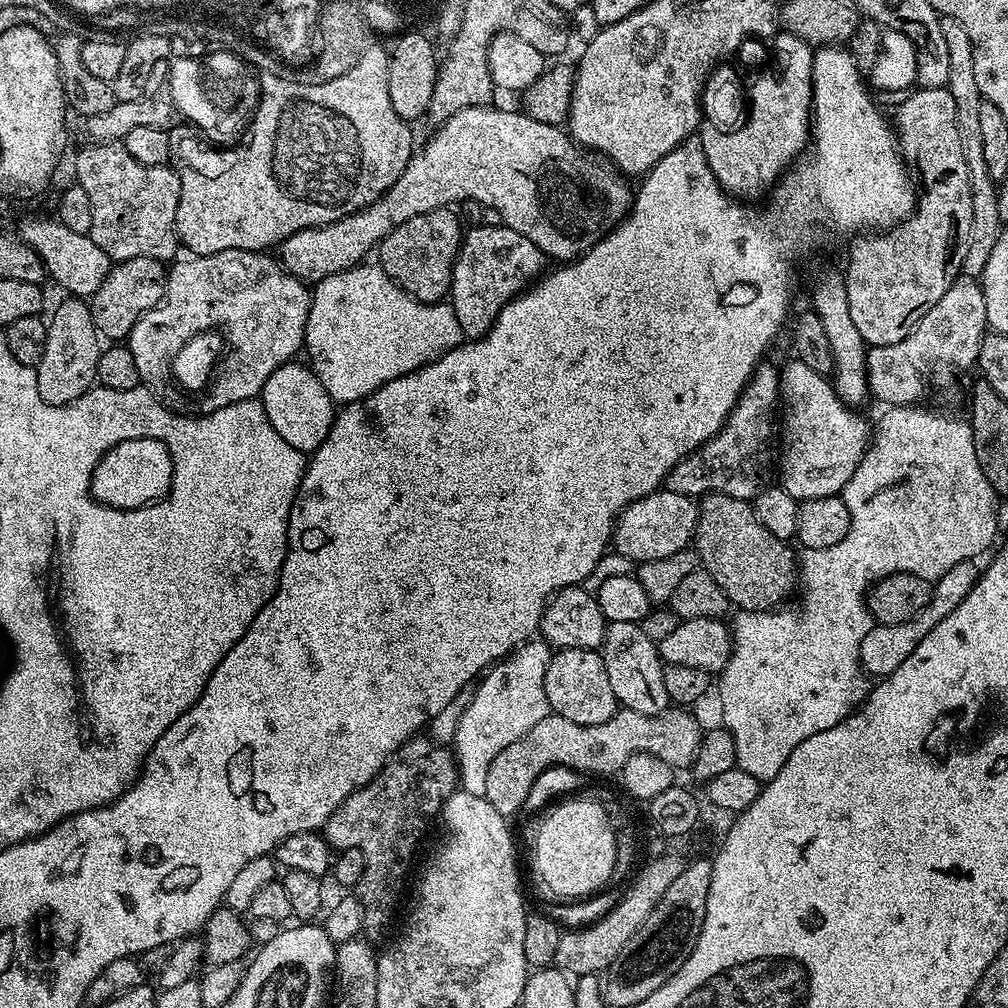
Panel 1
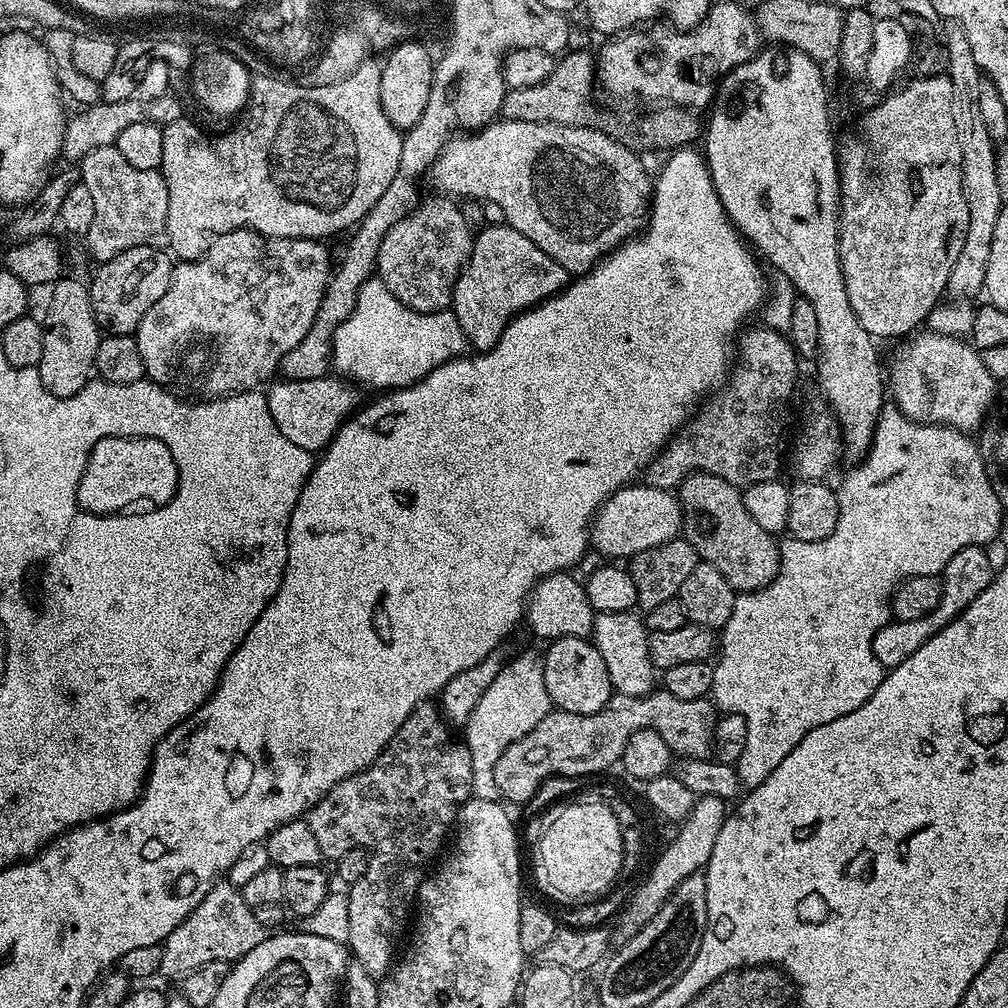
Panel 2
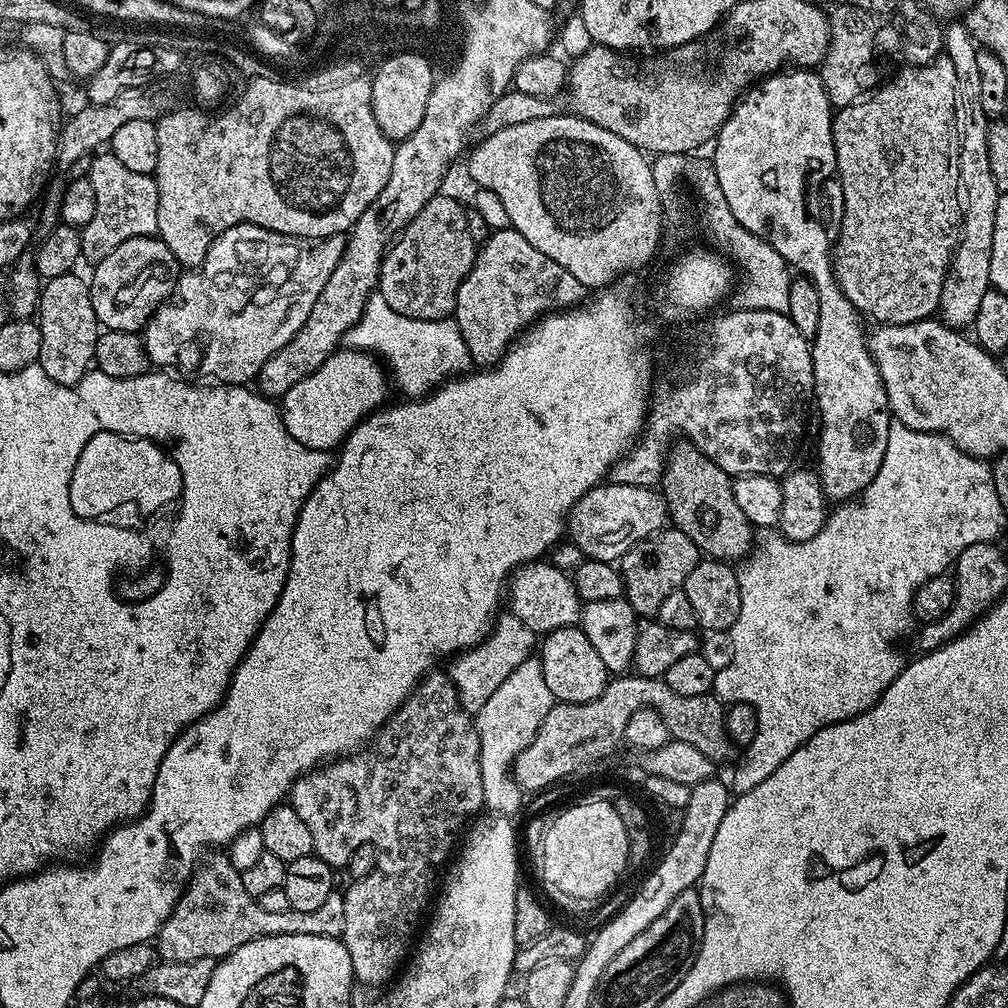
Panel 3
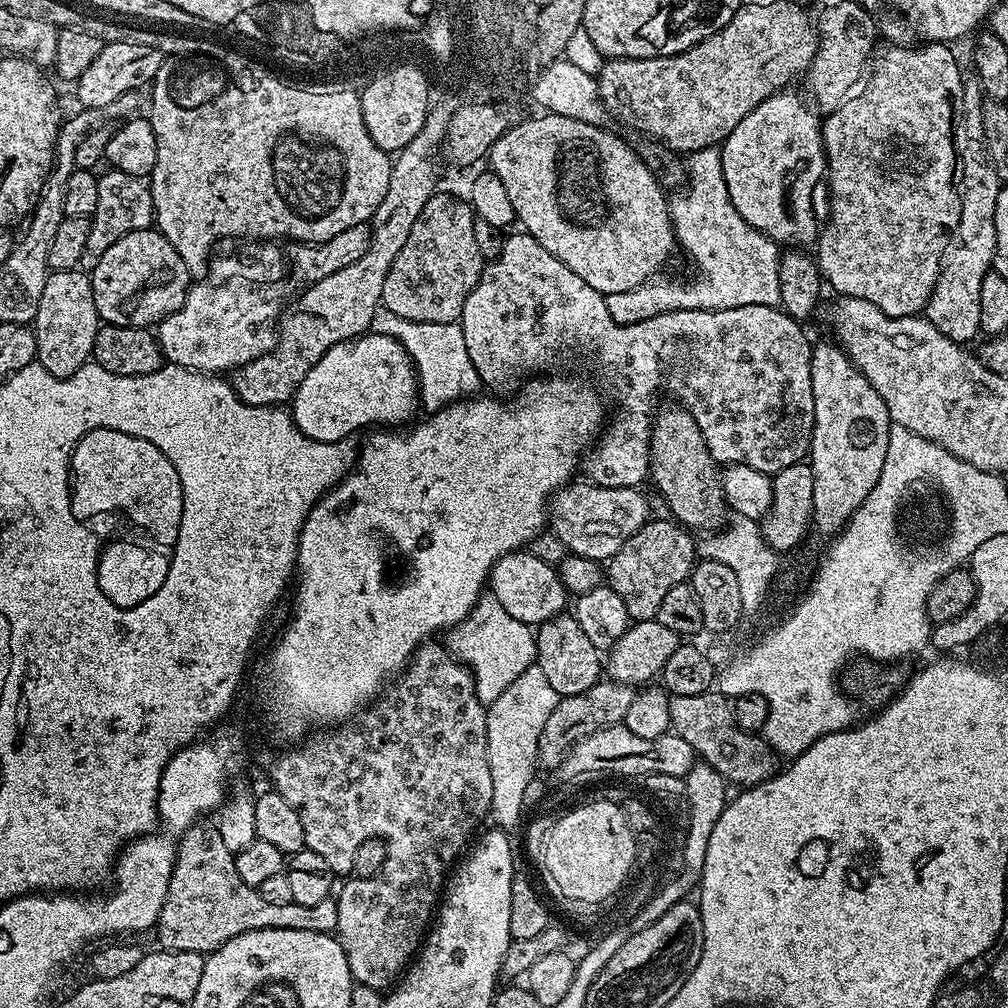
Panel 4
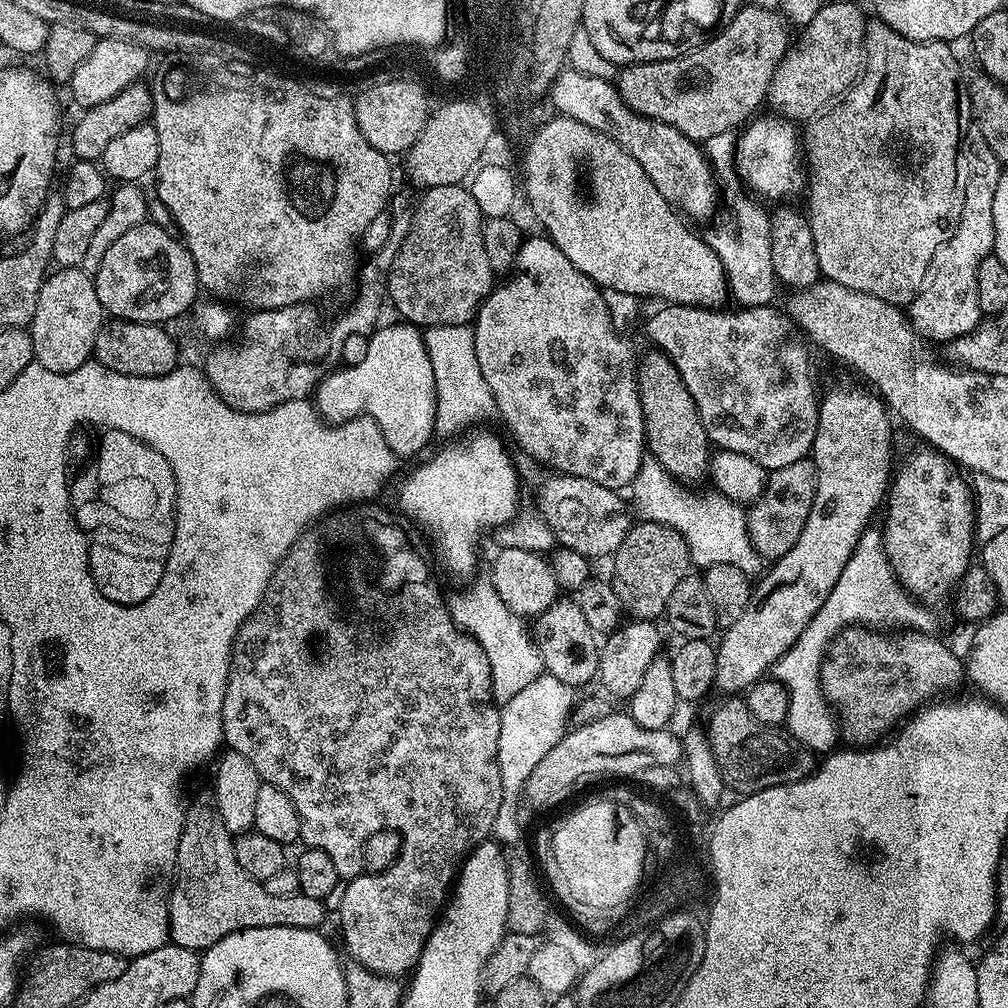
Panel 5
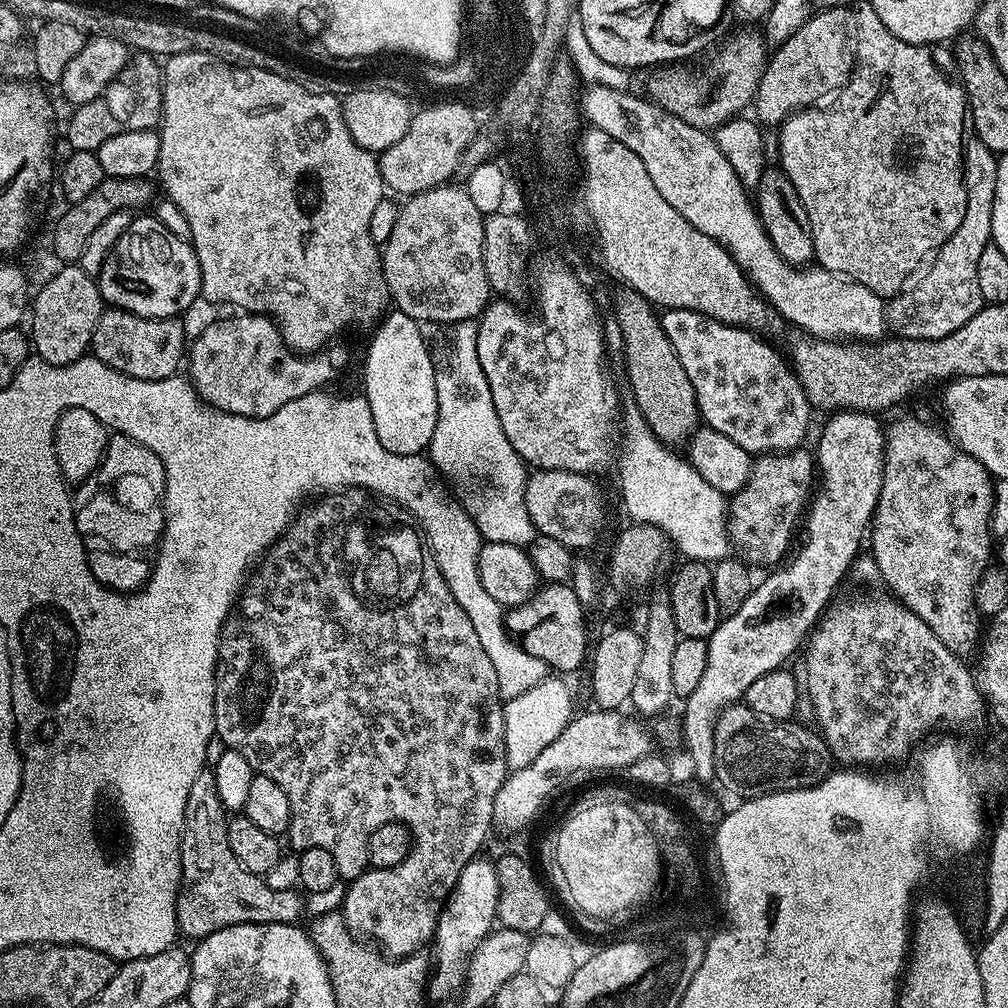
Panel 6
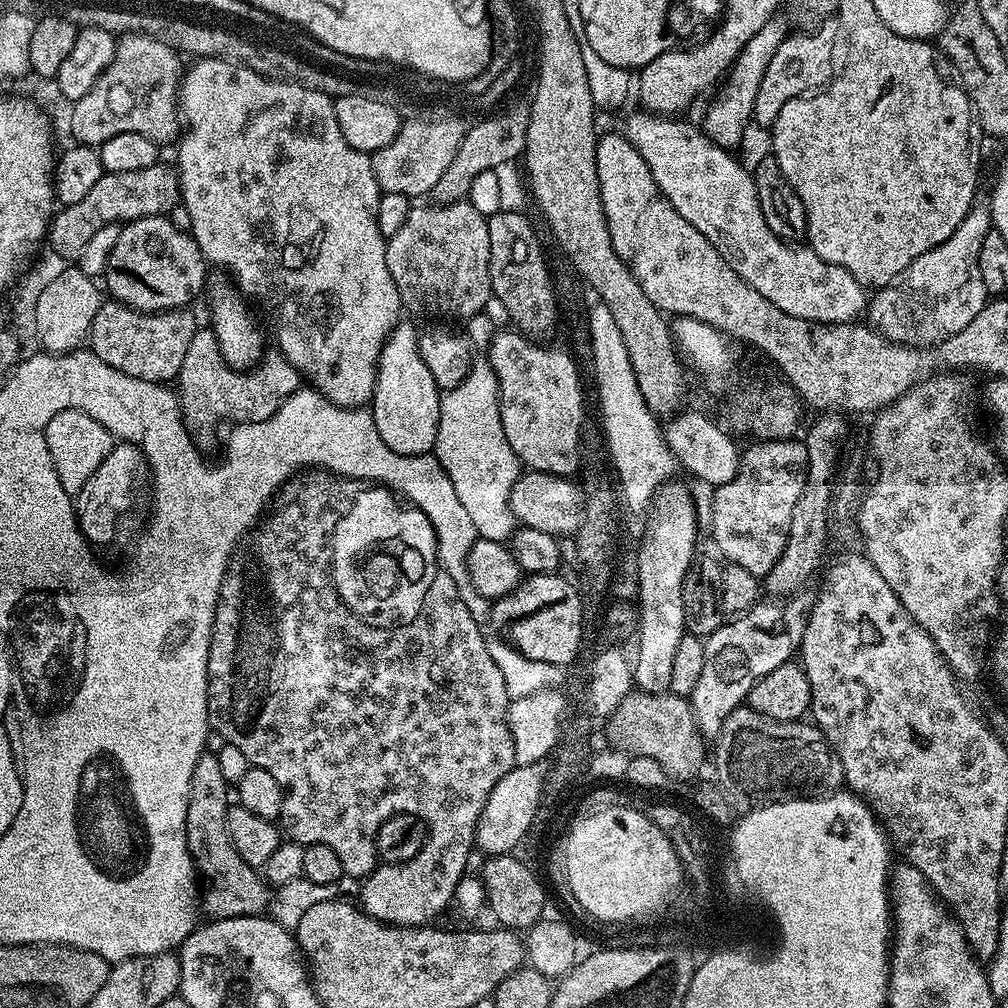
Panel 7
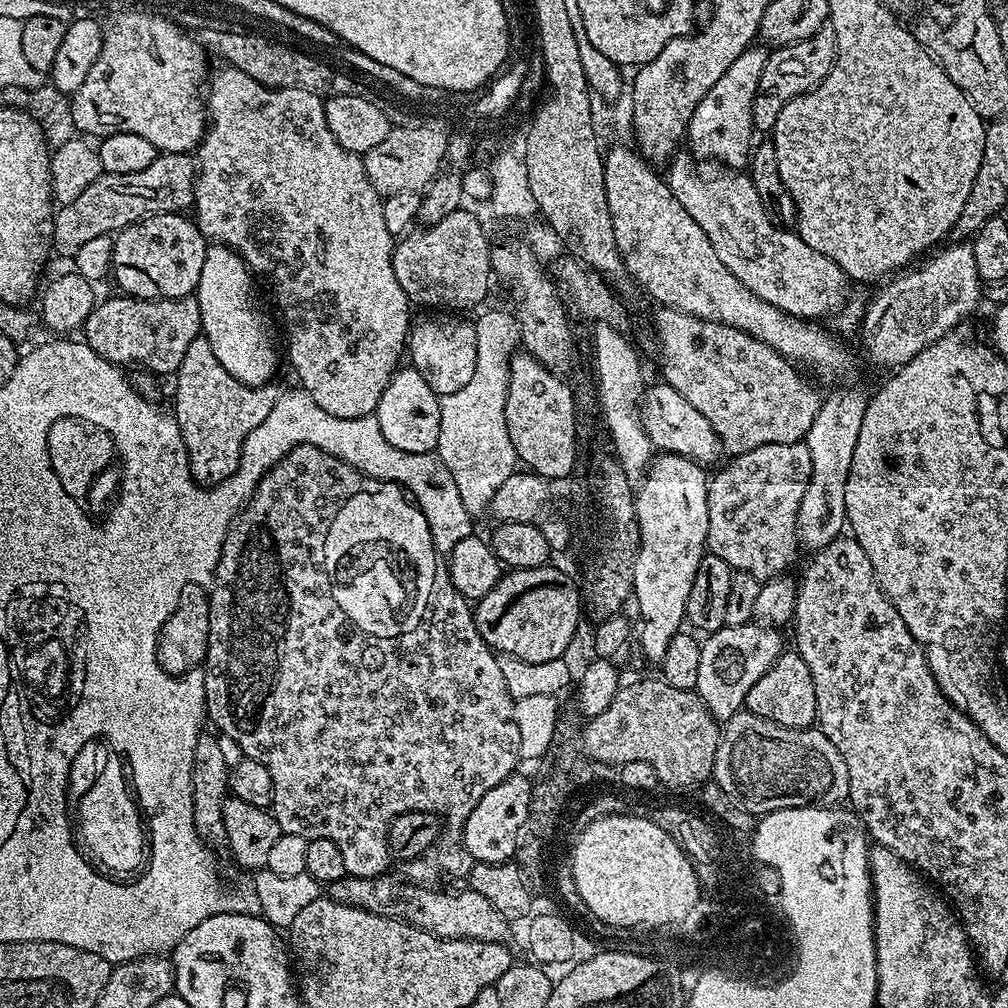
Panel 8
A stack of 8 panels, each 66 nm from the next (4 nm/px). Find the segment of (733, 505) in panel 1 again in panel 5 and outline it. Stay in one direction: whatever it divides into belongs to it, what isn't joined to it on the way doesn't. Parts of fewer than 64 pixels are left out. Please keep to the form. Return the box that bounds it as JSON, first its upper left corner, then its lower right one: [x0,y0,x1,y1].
[636,350,709,486]

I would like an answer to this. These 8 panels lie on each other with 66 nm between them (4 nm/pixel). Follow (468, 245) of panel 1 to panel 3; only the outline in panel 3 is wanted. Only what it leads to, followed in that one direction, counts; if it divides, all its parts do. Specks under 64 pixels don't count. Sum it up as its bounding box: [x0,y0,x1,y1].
[454,226,585,366]

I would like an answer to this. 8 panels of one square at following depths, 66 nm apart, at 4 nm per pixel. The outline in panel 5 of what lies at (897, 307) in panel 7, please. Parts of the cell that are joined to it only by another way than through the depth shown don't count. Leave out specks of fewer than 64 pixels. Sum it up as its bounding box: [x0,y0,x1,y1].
[906,126,1001,342]

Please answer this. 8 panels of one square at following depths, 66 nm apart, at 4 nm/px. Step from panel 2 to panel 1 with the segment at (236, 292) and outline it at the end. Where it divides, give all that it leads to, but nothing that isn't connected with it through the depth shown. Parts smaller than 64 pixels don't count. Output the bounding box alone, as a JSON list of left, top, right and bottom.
[126,248,312,414]

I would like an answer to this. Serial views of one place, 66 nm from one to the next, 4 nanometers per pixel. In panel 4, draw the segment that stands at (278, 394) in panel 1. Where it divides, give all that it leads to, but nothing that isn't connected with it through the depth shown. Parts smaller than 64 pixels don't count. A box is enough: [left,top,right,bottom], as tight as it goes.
[290,332,420,444]

